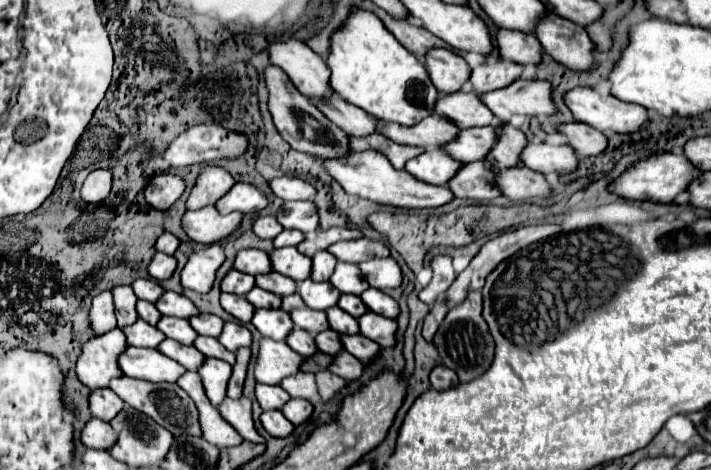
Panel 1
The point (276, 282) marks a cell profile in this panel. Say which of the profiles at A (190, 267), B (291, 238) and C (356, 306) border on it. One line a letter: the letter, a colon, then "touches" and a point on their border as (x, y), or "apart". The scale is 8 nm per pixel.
A: apart
B: apart
C: apart

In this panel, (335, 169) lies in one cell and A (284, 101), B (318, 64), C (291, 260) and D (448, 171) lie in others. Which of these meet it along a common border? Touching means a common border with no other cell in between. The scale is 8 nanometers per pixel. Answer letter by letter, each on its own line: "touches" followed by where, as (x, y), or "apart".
A: touches (334, 157)
B: apart
C: apart
D: touches (423, 180)

